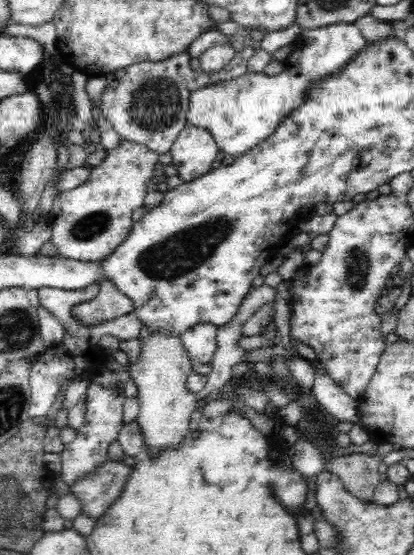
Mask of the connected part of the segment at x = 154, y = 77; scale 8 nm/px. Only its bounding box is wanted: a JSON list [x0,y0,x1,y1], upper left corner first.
[103,46,256,155]

